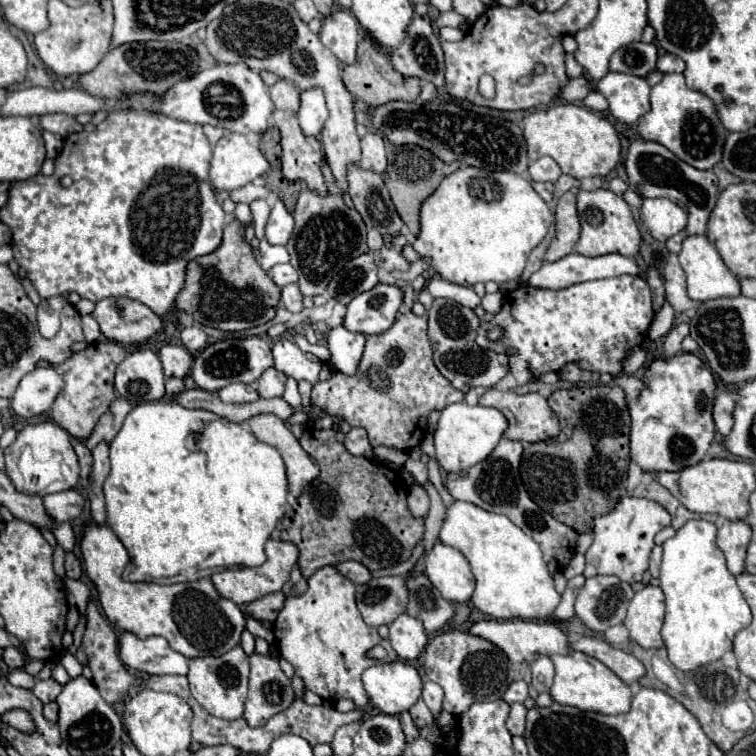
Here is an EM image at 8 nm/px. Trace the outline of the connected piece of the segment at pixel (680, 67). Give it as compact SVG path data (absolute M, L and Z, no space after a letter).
M663 54L657 60L657 70L661 70L663 74L671 74L671 72L681 74L685 70L685 62L675 54Z

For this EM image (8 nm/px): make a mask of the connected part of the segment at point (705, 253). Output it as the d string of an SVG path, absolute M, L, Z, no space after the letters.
M687 236L683 242L683 250L679 252L681 268L687 276L687 292L691 300L705 302L719 296L737 296L739 294L739 280L729 272L725 262L721 260L715 246L705 236Z

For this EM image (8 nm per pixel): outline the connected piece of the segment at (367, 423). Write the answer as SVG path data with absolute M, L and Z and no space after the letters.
M413 312L399 314L395 324L387 332L367 336L365 352L355 376L347 378L343 372L333 372L329 380L317 382L311 392L311 404L327 412L329 416L345 418L351 428L365 428L373 446L383 444L397 450L411 450L423 440L423 434L427 430L427 416L431 410L443 410L447 404L463 402L463 398L465 394L455 390L449 380L443 380L441 372L433 364L433 352L427 338L427 316L415 316Z

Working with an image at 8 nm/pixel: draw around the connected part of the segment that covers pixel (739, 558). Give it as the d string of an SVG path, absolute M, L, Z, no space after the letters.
M723 520L717 532L717 546L727 558L727 568L731 574L741 574L745 570L745 552L751 540L751 528L745 520Z

